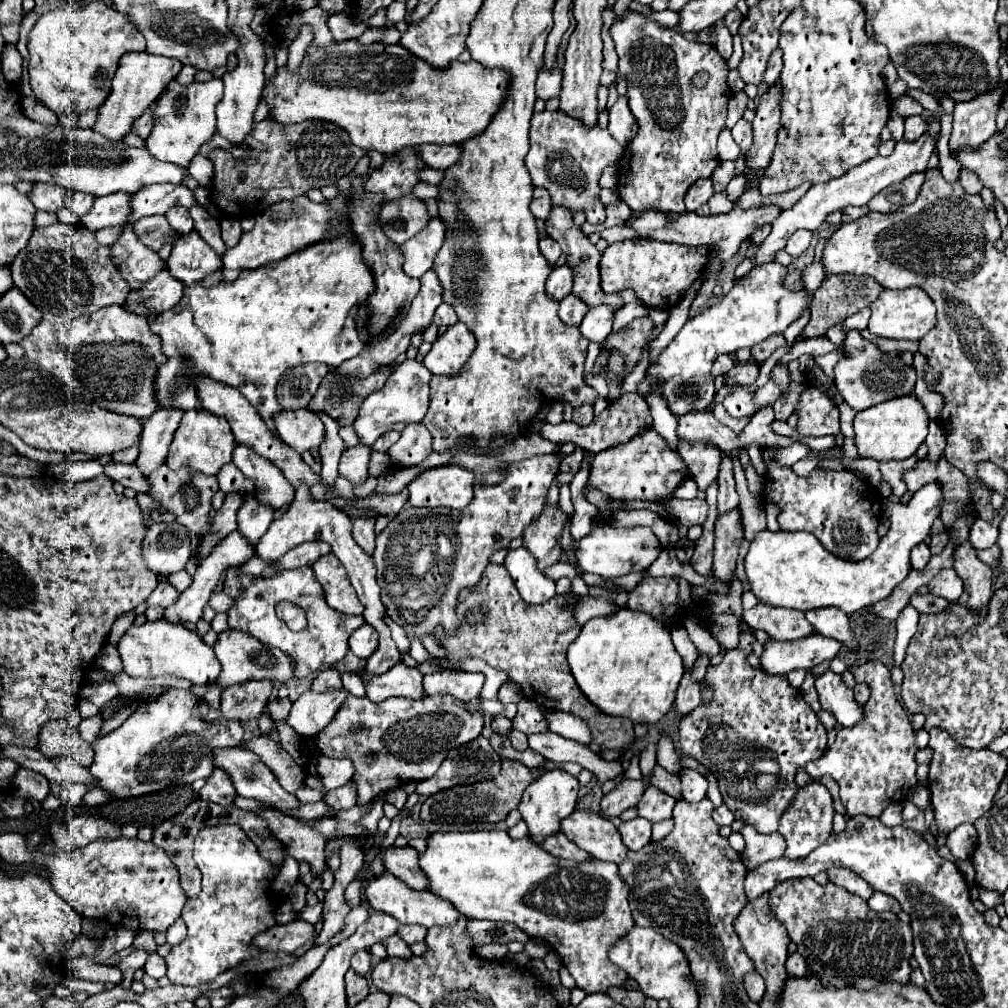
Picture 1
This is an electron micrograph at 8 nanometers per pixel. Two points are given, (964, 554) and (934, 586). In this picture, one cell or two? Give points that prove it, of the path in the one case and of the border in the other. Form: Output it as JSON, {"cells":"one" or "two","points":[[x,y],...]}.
{"cells":"two","points":[[953,568],[955,568],[957,575],[959,575],[959,577],[963,580],[963,594],[959,597],[958,602]]}

